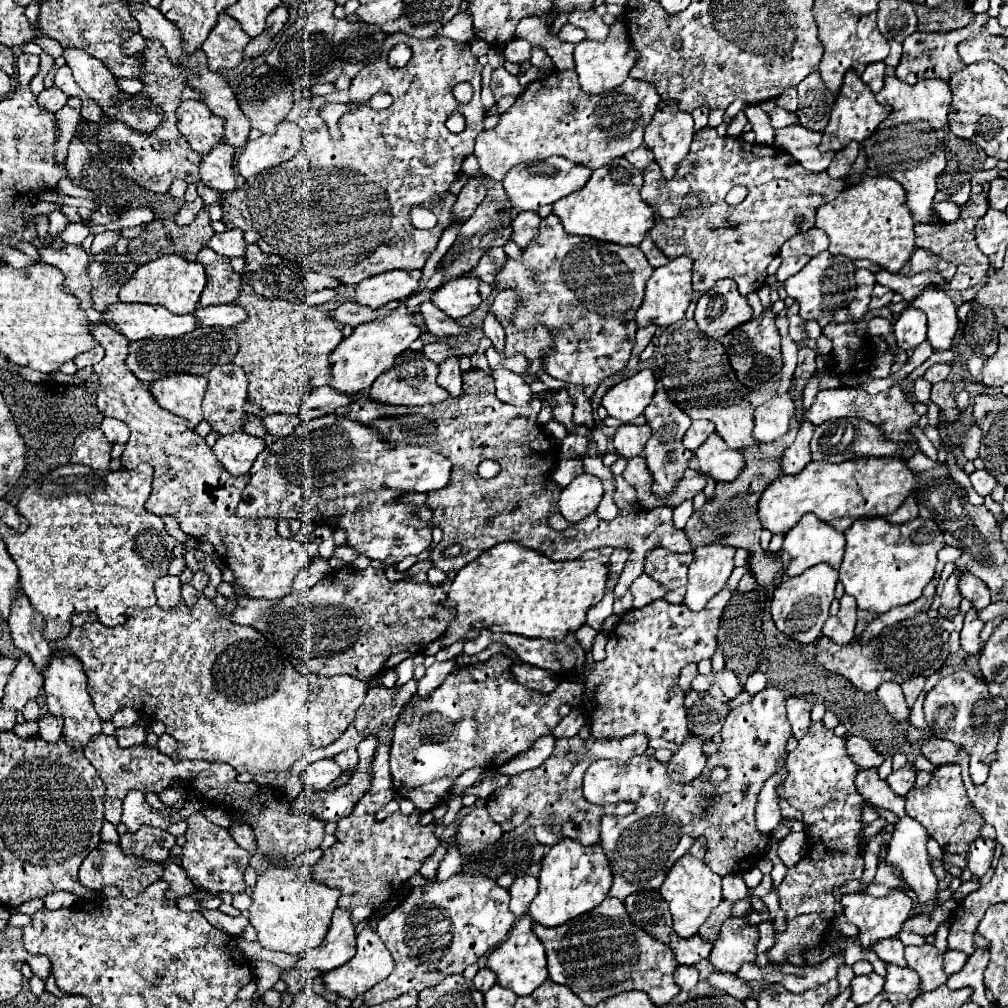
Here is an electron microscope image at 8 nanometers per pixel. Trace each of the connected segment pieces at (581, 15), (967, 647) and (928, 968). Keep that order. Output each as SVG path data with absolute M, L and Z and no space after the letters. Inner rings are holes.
M590 9L590 11L570 11L570 19L568 23L574 23L576 27L584 29L588 39L594 41L604 41L608 35L608 25Z
M972 607L972 609L966 613L966 617L964 617L964 627L962 627L962 631L960 631L960 645L962 645L962 649L964 649L966 653L976 655L976 653L980 651L978 635L980 635L982 627L984 627L984 623L978 619L976 609Z
M930 943L906 947L904 957L908 967L912 967L920 975L920 991L932 991L938 985L946 983L948 977L942 973L942 953Z

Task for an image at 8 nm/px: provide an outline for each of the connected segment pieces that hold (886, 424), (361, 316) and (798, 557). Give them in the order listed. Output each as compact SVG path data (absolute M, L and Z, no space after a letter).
M894 385L892 389L878 393L878 395L870 395L864 389L850 389L850 387L836 387L836 389L824 389L818 391L814 403L806 409L804 413L806 421L810 421L812 425L820 425L828 419L838 419L838 417L858 417L858 419L868 419L870 423L876 423L884 435L888 439L894 441L914 441L906 431L918 423L920 415L914 413L912 409L912 401L908 397L908 391L900 389L898 385Z
M396 301L394 303L388 303L384 307L378 307L378 309L368 309L368 307L362 307L358 303L340 303L334 313L332 313L332 319L336 319L338 323L344 323L344 325L360 325L364 321L372 321L376 317L384 317L388 311L392 311L396 307Z
M806 513L798 521L798 525L792 527L784 535L784 545L776 555L788 557L788 563L784 567L784 575L786 577L796 577L802 571L806 571L808 567L814 567L818 563L830 563L832 567L840 567L840 561L842 561L842 555L844 555L844 545L846 545L846 541L844 541L844 535L840 531L836 531L828 523L816 519L816 515Z

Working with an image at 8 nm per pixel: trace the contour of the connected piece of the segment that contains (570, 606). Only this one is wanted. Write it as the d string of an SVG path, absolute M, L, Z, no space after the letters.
M498 543L456 573L446 599L446 607L456 609L456 619L446 629L442 647L464 639L480 627L532 639L562 641L568 631L584 625L586 611L604 595L606 579L608 569L598 559L556 563L538 551L520 547L520 543Z

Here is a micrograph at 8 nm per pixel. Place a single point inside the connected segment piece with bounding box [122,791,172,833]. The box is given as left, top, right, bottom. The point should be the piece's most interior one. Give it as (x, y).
(135, 811)

